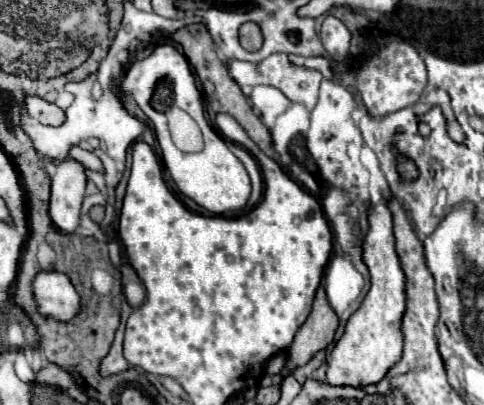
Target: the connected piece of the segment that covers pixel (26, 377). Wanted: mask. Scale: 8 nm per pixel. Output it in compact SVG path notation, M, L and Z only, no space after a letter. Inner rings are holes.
M18 351L18 357L16 357L16 375L24 383L34 383L34 371L30 369L22 351Z

